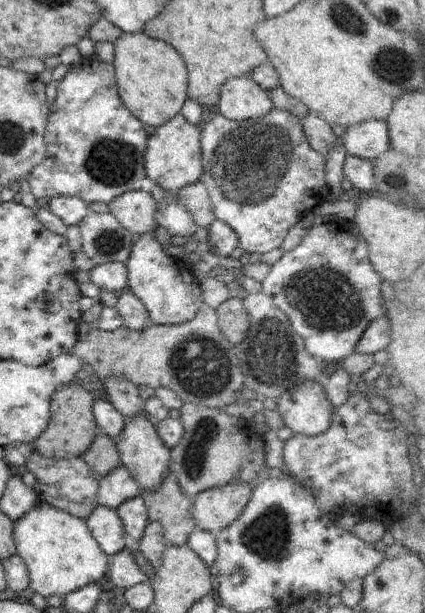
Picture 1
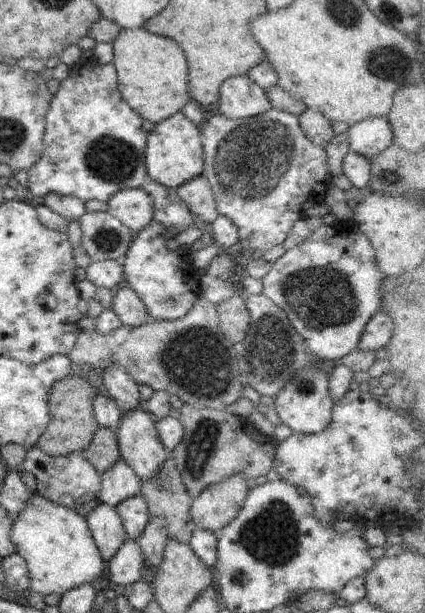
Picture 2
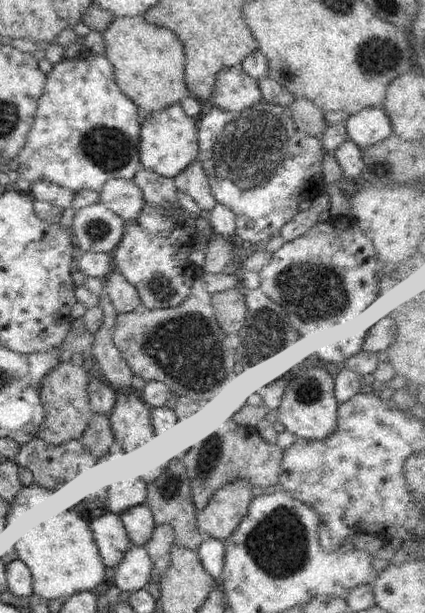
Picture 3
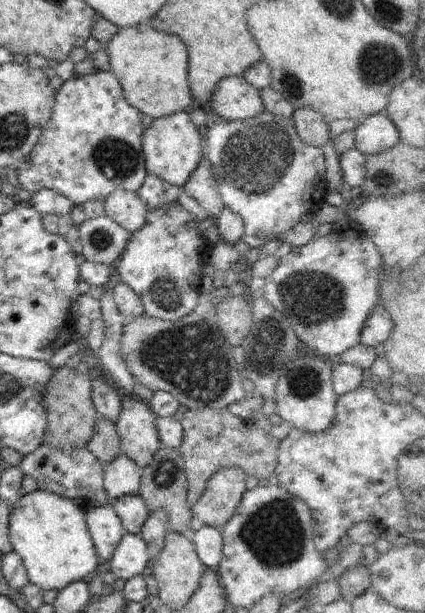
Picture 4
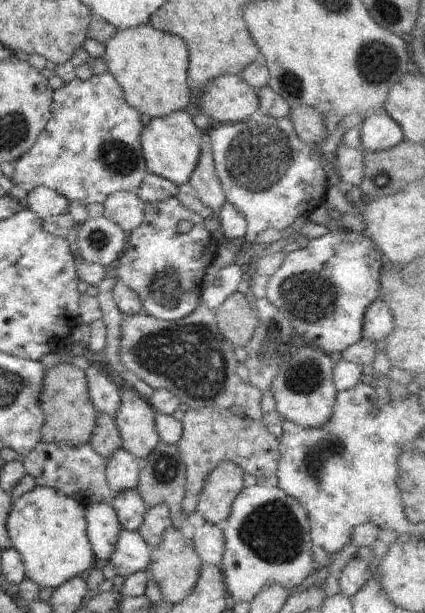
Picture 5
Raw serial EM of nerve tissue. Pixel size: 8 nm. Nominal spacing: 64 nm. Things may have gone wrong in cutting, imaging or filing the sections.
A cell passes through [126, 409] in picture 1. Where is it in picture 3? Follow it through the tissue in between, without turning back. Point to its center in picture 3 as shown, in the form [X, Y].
[113, 369]

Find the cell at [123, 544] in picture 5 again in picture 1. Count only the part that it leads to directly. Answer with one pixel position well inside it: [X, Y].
[123, 573]

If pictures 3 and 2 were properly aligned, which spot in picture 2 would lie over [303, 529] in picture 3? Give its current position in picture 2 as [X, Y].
[298, 520]

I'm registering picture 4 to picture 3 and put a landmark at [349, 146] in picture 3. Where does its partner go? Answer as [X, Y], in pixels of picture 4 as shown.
[354, 155]

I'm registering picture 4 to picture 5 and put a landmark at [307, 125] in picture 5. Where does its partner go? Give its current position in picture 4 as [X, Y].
[307, 125]

